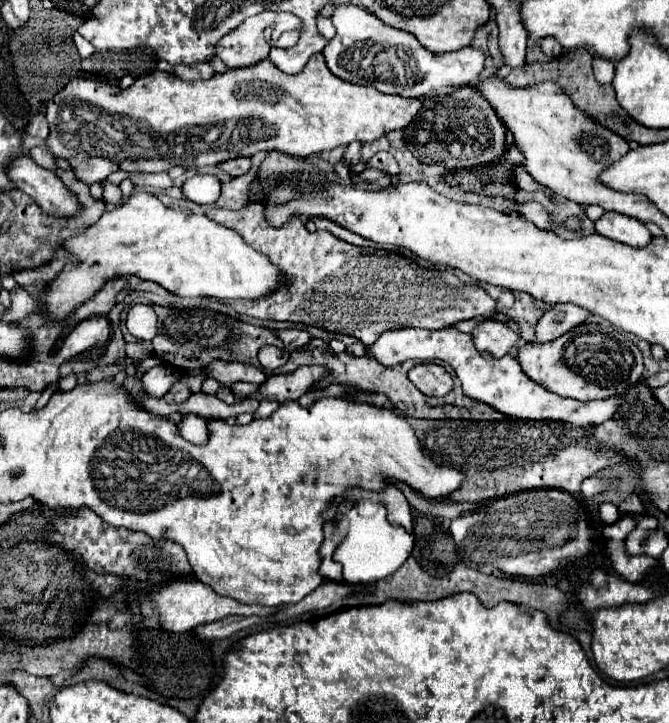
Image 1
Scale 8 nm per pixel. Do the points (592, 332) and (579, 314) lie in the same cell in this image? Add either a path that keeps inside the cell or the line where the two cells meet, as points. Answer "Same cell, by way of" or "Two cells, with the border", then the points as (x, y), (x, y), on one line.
Two cells, with the border (530, 342), (533, 345), (550, 343), (561, 337), (561, 335), (568, 333), (573, 327), (588, 321)

